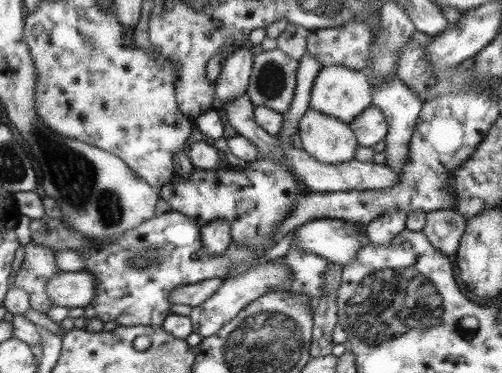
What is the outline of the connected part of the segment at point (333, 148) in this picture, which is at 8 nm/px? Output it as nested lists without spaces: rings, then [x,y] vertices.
[[[308,108],[297,125],[302,150],[320,163],[334,165],[353,159],[358,145],[348,123]]]

